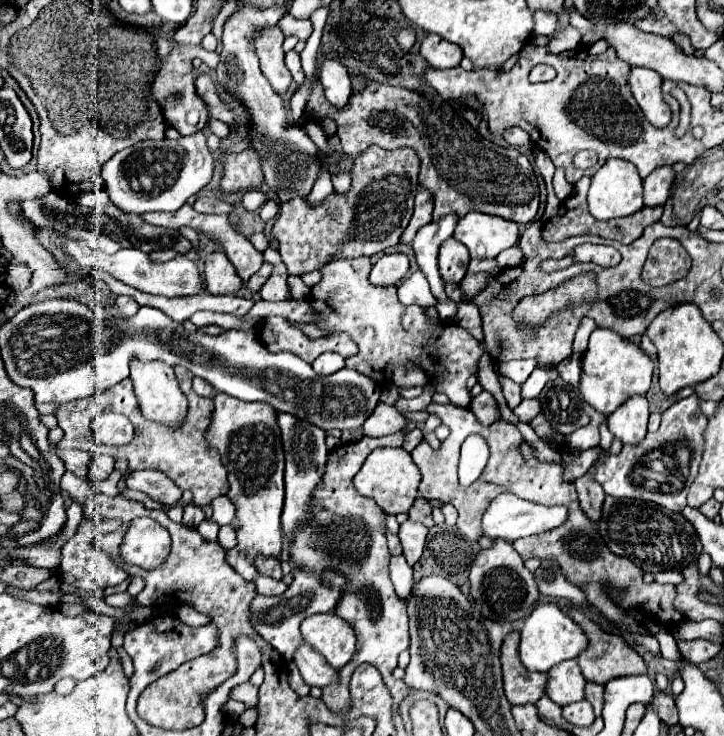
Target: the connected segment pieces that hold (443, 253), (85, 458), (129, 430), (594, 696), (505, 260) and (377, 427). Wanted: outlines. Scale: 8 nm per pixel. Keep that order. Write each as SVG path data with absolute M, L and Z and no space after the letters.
M454 237L446 239L440 245L438 265L440 265L440 275L446 283L458 283L468 271L468 261L470 255L466 247L462 247L462 243L458 243Z
M56 449L56 455L64 461L64 467L72 471L76 477L86 479L86 471L90 465L92 455L88 451L76 451L76 449Z
M106 413L94 421L94 431L98 441L112 441L112 439L134 439L134 427L126 421L124 415Z
M588 683L588 685L586 685L586 699L588 699L590 705L594 707L596 717L602 713L602 703L604 703L602 695L604 695L604 687L602 687L602 685L596 685L596 683Z
M510 247L510 249L502 251L502 253L496 257L496 261L498 261L498 265L500 265L500 267L512 267L514 263L518 265L518 263L522 261L520 253L522 253L522 251L520 251L518 247Z
M382 401L372 411L370 419L366 419L366 423L362 425L364 435L370 435L370 437L398 433L398 431L404 431L404 427L406 427L406 419L392 405L386 405Z

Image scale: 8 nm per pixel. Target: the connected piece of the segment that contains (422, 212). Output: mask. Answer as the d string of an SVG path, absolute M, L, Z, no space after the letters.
M418 189L416 205L414 205L414 215L412 215L408 227L404 229L400 243L408 245L408 243L414 239L416 231L418 231L422 225L426 225L426 223L432 221L432 207L434 207L434 205L432 205L432 195L430 195L430 191Z

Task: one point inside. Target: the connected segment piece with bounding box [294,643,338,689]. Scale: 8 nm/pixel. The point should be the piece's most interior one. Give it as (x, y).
(315, 671)

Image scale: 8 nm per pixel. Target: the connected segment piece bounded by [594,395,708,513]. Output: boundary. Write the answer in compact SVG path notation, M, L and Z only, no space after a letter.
M690 395L662 413L662 423L656 433L648 433L638 445L624 445L620 455L610 455L596 469L594 479L612 497L652 501L680 513L686 507L690 483L694 483L702 461L706 423L708 417L700 411L700 399Z

